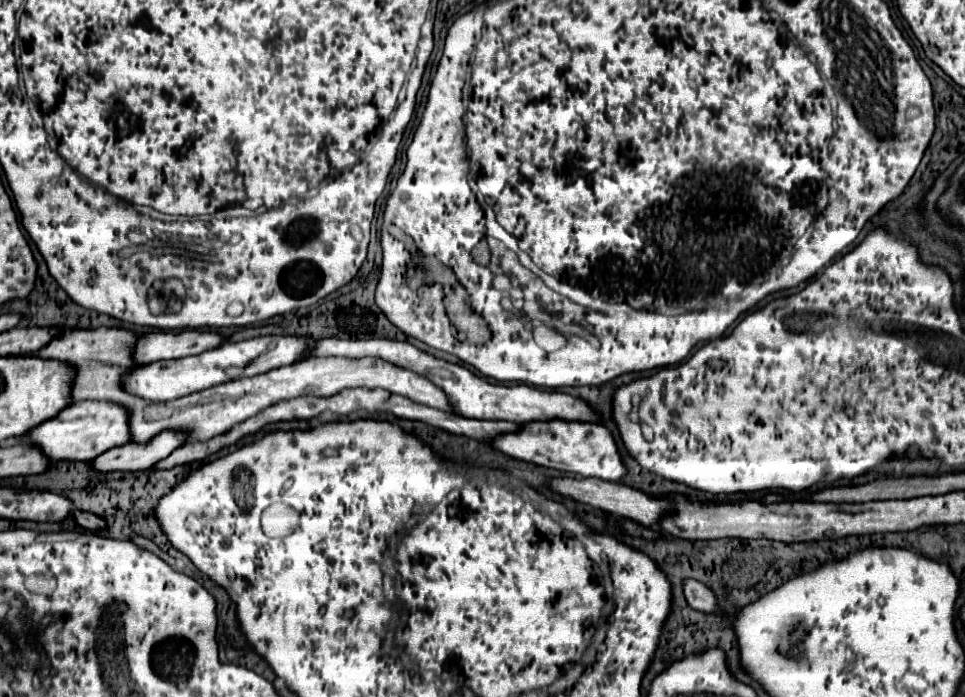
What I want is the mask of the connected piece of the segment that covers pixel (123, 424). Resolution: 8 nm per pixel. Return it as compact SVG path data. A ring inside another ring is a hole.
M82 400L72 404L72 408L66 408L58 420L50 420L50 424L34 428L34 432L30 432L26 438L46 450L52 460L94 460L102 452L130 442L128 422L130 412L126 412L126 408L120 404L108 400Z

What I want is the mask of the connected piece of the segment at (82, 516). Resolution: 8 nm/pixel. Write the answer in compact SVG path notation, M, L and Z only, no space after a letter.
M76 510L76 512L74 512L74 518L78 520L78 524L80 524L84 530L96 532L96 530L106 530L106 528L108 528L108 524L106 524L104 518L94 516L94 514L90 514L90 512L80 512L80 510Z

